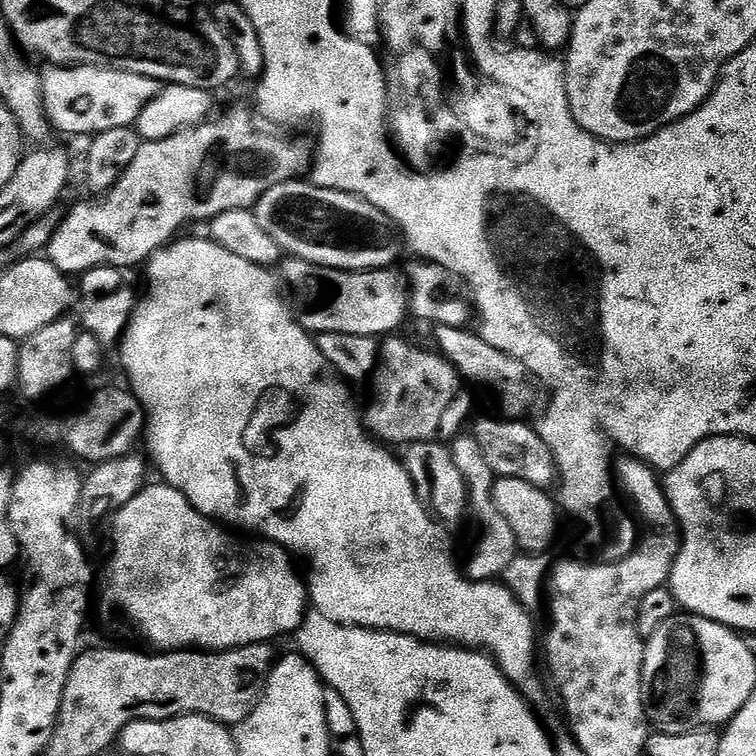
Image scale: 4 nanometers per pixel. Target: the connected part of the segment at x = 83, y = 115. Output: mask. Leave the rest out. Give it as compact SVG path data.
M48 66L40 81L44 112L57 133L91 137L97 132L131 128L138 114L161 90L158 80L147 80L133 72L118 72L111 66Z

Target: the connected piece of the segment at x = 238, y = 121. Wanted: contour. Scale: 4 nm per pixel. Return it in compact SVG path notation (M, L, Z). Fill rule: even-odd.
M232 108L229 112L224 112L220 117L203 120L201 124L196 124L192 128L184 128L181 132L175 132L170 138L162 138L161 140L149 140L141 143L138 154L134 154L134 162L130 162L130 166L122 174L122 178L111 188L107 194L95 204L92 200L84 200L81 204L76 204L64 216L64 221L58 224L53 231L52 238L48 242L46 249L47 259L62 273L83 274L86 270L97 268L99 264L109 264L115 268L123 268L132 270L135 264L143 265L152 253L165 247L177 235L176 232L183 224L188 224L191 220L204 220L210 222L218 214L222 214L226 210L238 210L239 208L251 209L262 198L262 194L266 194L266 190L270 190L274 186L278 186L282 182L290 182L291 180L301 179L311 169L314 159L313 149L308 148L308 144L304 140L291 140L291 135L280 134L284 136L271 136L268 132L255 132L256 124L252 121L253 113L247 112L244 108Z

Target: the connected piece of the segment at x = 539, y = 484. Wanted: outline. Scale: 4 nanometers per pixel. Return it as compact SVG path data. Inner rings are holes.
M484 416L471 425L471 435L476 437L478 446L497 477L518 478L522 482L530 482L535 488L547 489L548 483L557 479L556 463L552 451L542 442L531 423L520 418L499 418ZM477 423L477 424L476 424ZM476 424L476 425L475 425ZM473 427L473 428L472 428Z

